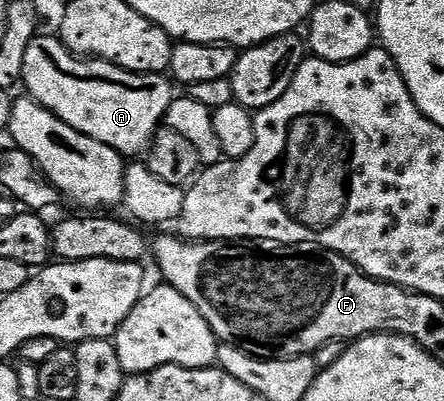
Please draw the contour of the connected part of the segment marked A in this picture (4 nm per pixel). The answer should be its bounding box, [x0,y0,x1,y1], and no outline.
[22,36,174,155]

